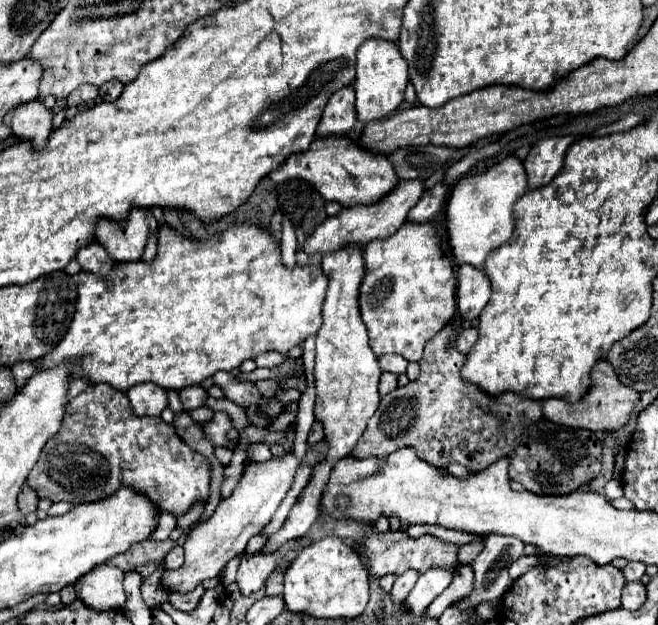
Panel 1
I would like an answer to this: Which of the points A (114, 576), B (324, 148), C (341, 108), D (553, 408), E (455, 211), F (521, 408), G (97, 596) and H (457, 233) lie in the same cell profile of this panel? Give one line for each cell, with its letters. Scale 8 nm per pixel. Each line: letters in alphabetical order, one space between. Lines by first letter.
A G
B
C
D
E H
F

